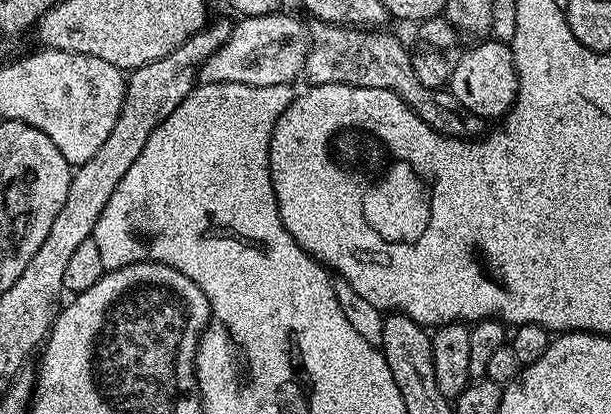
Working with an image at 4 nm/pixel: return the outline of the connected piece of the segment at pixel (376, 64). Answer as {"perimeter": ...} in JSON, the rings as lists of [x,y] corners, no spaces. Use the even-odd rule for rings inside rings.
{"perimeter":[[[314,21],[309,24],[310,49],[304,68],[304,79],[307,84],[320,85],[352,85],[353,87],[367,87],[368,89],[388,89],[408,104],[422,120],[436,133],[447,135],[450,139],[477,140],[483,134],[484,120],[472,109],[464,109],[460,101],[448,89],[435,89],[420,82],[416,77],[416,69],[412,69],[412,55],[406,47],[390,32],[390,29],[355,29],[352,27],[338,27],[334,23]]]}

